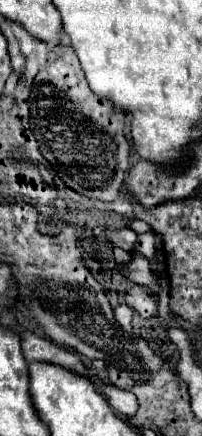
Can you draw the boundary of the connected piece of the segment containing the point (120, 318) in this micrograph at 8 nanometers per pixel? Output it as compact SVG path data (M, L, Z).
M119 305L114 310L114 316L117 320L117 323L121 325L121 329L125 331L125 333L129 333L131 331L131 317L133 317L133 309L129 307L129 305Z

